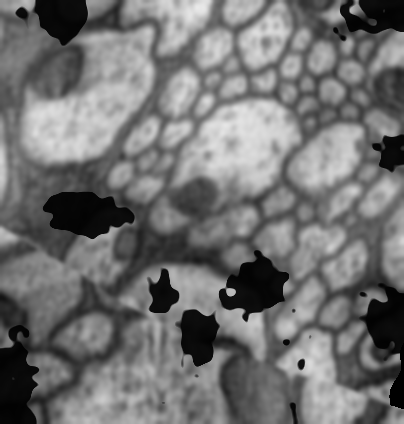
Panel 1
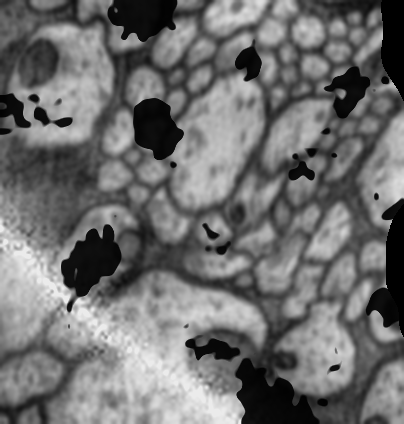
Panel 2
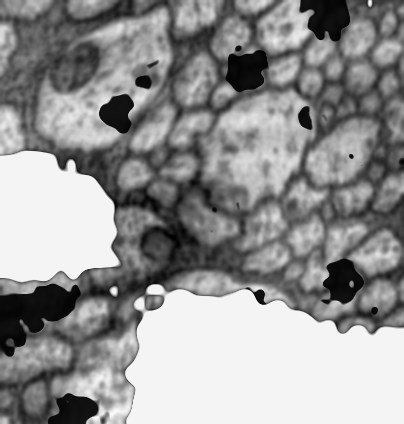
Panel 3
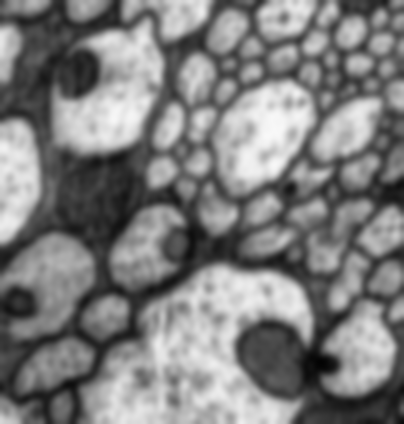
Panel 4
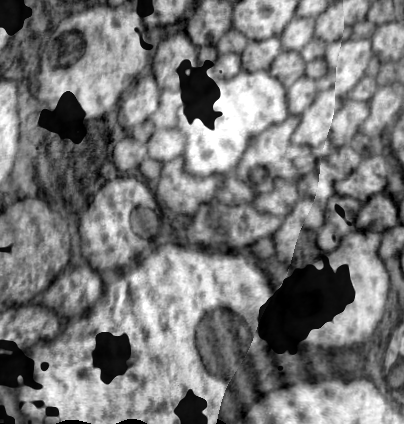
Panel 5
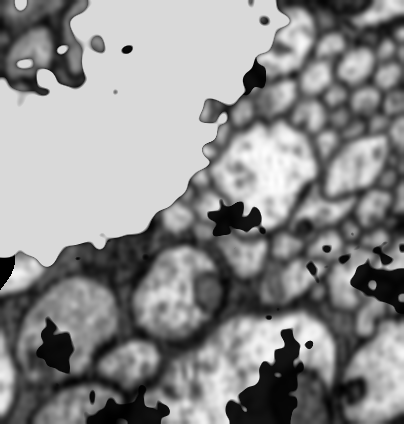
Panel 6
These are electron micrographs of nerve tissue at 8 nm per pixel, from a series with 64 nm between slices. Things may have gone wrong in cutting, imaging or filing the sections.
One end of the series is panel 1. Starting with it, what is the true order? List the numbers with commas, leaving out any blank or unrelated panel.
1, 3, 4, 2, 6, 5

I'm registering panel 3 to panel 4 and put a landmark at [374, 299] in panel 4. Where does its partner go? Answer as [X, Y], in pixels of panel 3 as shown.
[366, 316]

